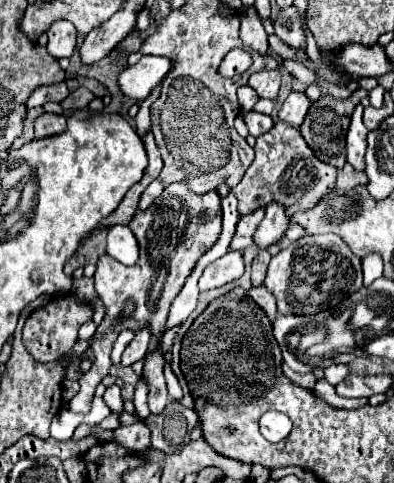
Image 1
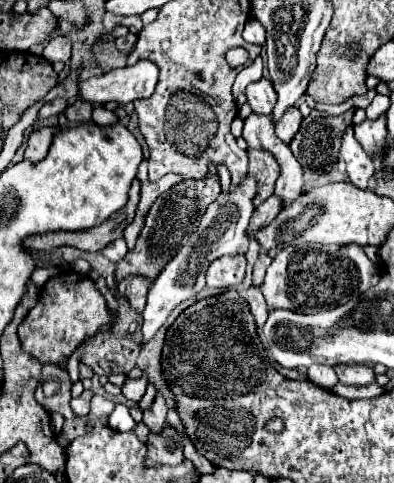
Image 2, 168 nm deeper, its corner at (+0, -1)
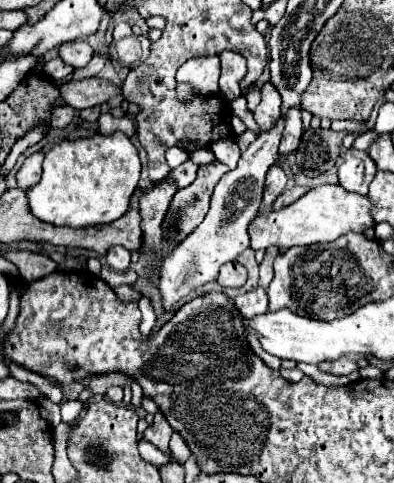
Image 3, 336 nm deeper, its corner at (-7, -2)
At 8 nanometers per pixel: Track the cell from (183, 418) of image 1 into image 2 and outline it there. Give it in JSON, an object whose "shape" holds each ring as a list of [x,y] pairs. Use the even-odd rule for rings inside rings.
{"shape":[[[165,426],[159,434],[151,432],[149,440],[147,440],[147,448],[149,448],[147,464],[149,466],[153,466],[153,464],[169,464],[169,466],[181,464],[183,462],[183,444],[181,444],[183,438],[185,438],[183,426],[179,426],[179,428]]]}

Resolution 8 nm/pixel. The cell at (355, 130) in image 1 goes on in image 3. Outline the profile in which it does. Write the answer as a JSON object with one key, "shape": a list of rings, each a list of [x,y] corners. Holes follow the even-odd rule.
{"shape":[[[346,151],[342,155],[342,165],[338,167],[338,185],[346,191],[366,195],[368,185],[374,177],[374,163],[364,151]]]}

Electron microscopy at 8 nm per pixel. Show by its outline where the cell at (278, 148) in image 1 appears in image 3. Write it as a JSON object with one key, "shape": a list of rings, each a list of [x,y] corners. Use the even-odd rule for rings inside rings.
{"shape":[[[272,165],[272,167],[270,167],[270,171],[268,171],[268,175],[266,175],[264,197],[262,197],[262,203],[264,203],[266,207],[270,207],[270,205],[276,201],[276,197],[284,191],[286,181],[288,181],[288,177],[286,177],[286,173],[282,171],[282,167]]]}

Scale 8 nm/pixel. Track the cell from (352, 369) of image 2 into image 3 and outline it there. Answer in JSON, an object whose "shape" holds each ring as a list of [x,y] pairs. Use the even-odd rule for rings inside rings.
{"shape":[[[338,357],[336,361],[324,361],[324,365],[318,365],[322,371],[326,373],[334,373],[334,375],[348,375],[352,371],[358,369],[358,365],[348,359],[348,357]]]}

